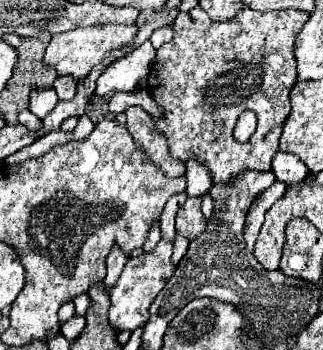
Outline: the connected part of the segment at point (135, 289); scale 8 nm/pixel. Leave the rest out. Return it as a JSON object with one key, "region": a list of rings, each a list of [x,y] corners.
{"region":[[[162,239],[152,253],[142,253],[140,257],[128,259],[118,283],[110,289],[110,301],[112,303],[110,303],[108,319],[114,325],[114,329],[134,331],[136,327],[140,327],[148,321],[150,303],[154,301],[158,291],[168,283],[168,279],[174,273],[174,265],[170,261],[170,255],[172,255],[172,243]]]}

